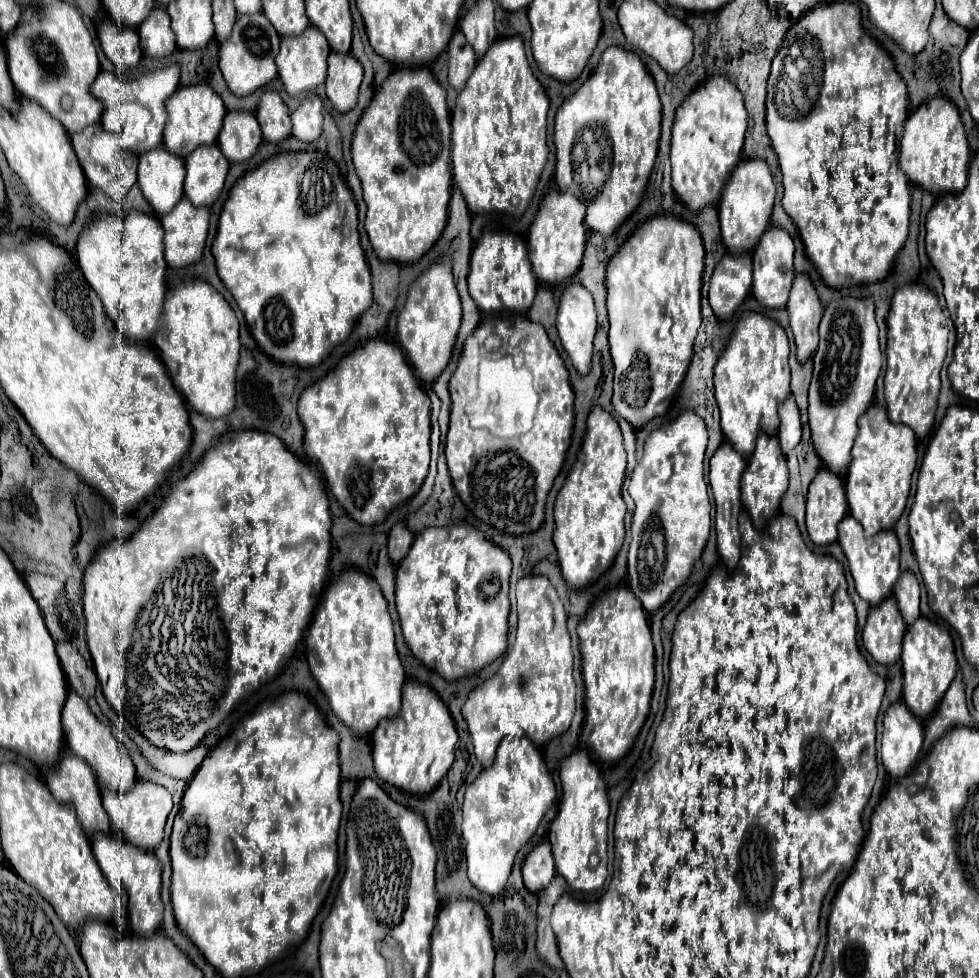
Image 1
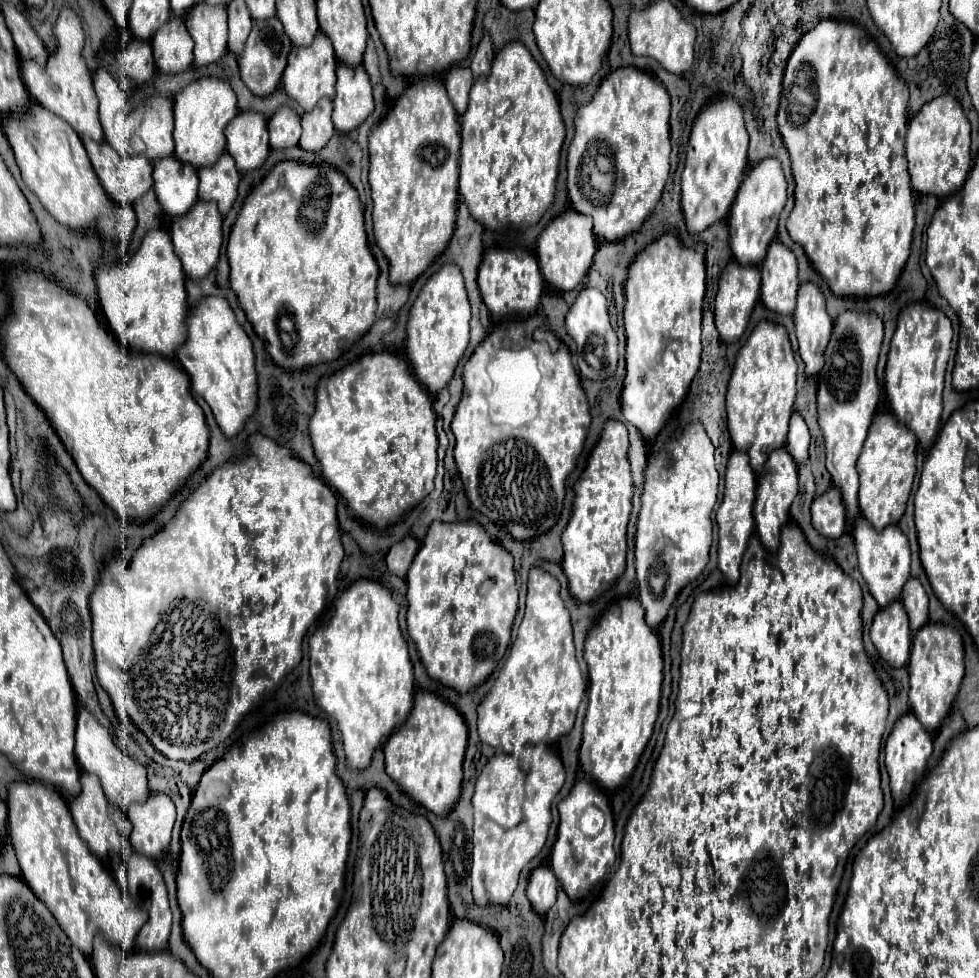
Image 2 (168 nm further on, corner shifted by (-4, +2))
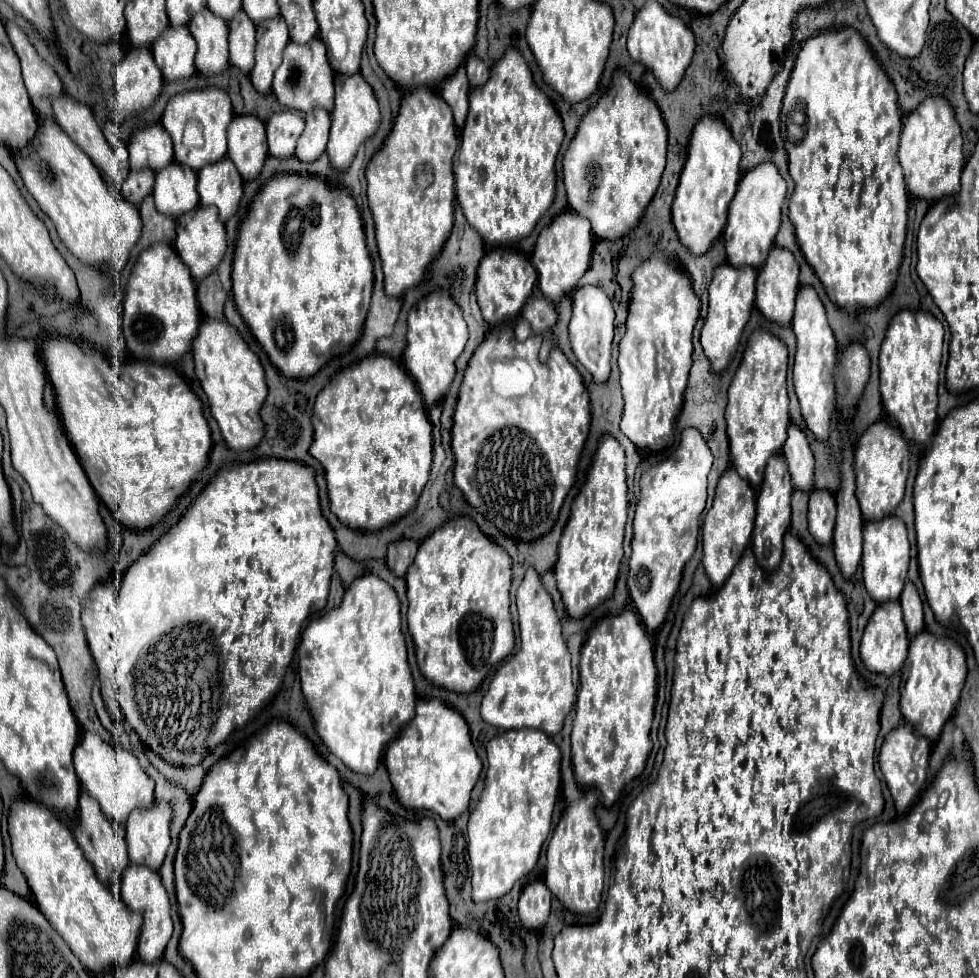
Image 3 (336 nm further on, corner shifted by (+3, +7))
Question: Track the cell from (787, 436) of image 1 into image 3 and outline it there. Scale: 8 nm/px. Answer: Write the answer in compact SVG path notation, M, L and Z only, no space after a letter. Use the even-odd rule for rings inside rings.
M789 425L789 437L783 445L783 455L789 465L791 483L795 489L813 489L813 453L809 449L805 433L797 425Z

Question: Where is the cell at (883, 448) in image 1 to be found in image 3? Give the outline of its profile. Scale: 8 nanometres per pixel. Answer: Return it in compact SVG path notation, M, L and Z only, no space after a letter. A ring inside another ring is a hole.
M877 421L867 427L855 445L855 475L857 475L857 501L863 519L881 521L893 515L903 499L905 481L909 475L909 445L901 437L901 429L887 421Z

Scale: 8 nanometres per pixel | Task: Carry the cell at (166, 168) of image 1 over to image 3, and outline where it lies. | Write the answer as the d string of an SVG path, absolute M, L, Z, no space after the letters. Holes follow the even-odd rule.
M177 161L155 173L153 199L159 213L179 217L199 205L197 173Z

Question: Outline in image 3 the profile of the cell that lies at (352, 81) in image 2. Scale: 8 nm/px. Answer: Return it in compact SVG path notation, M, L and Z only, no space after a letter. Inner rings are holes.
M337 73L335 75L335 107L331 111L331 133L327 143L327 153L335 169L345 171L351 165L357 153L357 147L377 131L379 119L381 115L379 115L377 99L369 83L361 77L361 73L353 77L341 77L341 73Z

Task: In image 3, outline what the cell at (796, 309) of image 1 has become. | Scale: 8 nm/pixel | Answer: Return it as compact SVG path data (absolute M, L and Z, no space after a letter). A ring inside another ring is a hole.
M811 285L801 287L797 293L795 315L793 315L791 327L797 337L793 381L795 381L795 393L799 397L801 413L803 413L807 427L813 431L813 435L817 439L827 439L829 421L831 421L831 415L835 413L833 369L835 369L835 357L837 357L837 341L835 341L835 335L827 323L825 307Z

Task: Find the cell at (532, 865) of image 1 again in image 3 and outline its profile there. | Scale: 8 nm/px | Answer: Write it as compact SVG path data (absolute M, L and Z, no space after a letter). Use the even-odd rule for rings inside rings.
M531 881L519 897L519 919L527 929L541 929L549 917L551 893L543 881Z

